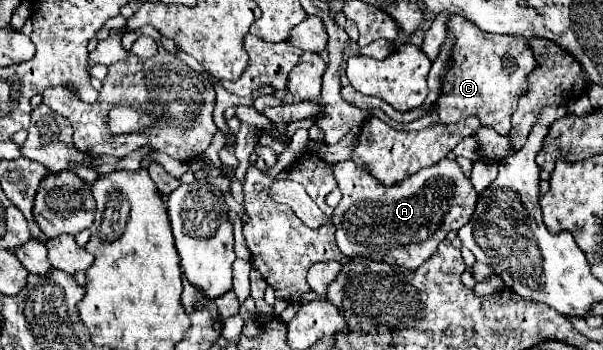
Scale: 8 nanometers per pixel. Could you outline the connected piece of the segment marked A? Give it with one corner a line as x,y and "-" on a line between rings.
351,159
333,165
333,175
343,193
341,203
333,211
335,239
341,253
349,259
367,257
389,265
399,265
415,271
423,265
447,237
449,231
459,231
475,211
477,193
471,181
463,175
457,161
443,159
419,173
407,177
399,185
385,187
375,177
357,169

